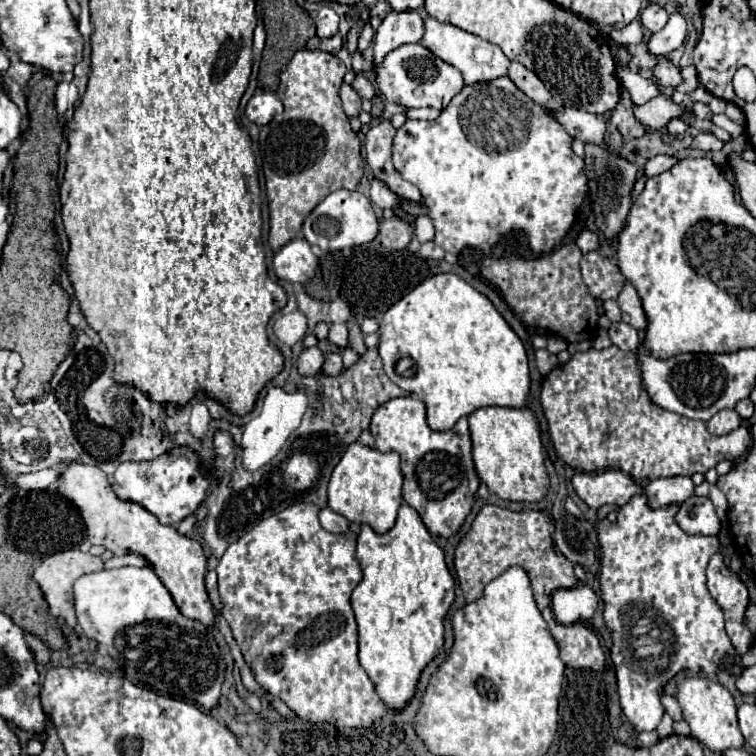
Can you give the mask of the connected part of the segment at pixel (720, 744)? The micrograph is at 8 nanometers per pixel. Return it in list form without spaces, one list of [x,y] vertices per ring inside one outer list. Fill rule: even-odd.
[[[685,678],[677,688],[677,700],[683,708],[683,718],[691,728],[691,736],[713,752],[741,748],[745,738],[737,724],[737,708],[731,692],[711,678]]]

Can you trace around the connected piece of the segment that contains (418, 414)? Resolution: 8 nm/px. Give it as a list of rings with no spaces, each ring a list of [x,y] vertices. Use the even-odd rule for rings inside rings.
[[[393,398],[375,410],[371,434],[379,452],[397,452],[405,476],[403,498],[413,506],[433,536],[451,538],[465,522],[473,496],[479,488],[479,476],[471,460],[471,436],[467,418],[461,418],[451,430],[435,432],[427,426],[425,404],[419,398]]]

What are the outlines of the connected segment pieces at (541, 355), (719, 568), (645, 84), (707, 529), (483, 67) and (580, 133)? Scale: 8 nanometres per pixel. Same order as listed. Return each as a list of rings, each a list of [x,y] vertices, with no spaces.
[[[535,350],[535,360],[537,360],[537,368],[543,376],[547,376],[559,362],[557,362],[557,356],[547,352],[547,350]]]
[[[715,552],[707,566],[707,588],[723,608],[725,628],[735,650],[739,654],[745,654],[755,638],[743,624],[749,596],[745,584],[739,578],[735,578],[725,566],[721,552]]]
[[[617,68],[617,76],[619,76],[623,88],[629,90],[635,104],[643,104],[659,94],[659,88],[651,80],[643,78],[641,74],[631,72],[629,68]]]
[[[691,496],[681,504],[677,522],[687,534],[719,534],[721,530],[721,520],[711,500],[699,496]]]
[[[425,16],[425,36],[423,36],[421,44],[427,46],[435,56],[445,60],[447,64],[461,70],[465,84],[475,84],[475,82],[487,82],[487,80],[501,78],[501,76],[507,74],[507,68],[511,64],[511,60],[503,54],[503,50],[497,44],[481,40],[479,36],[469,34],[469,32],[465,32],[465,30],[453,26],[453,24],[437,22],[431,16]]]
[[[563,108],[557,114],[559,122],[563,122],[563,126],[567,128],[567,132],[581,140],[581,142],[591,142],[591,144],[599,144],[605,146],[605,134],[607,134],[607,122],[603,118],[599,118],[597,114],[589,114],[583,110],[571,110],[571,108]]]

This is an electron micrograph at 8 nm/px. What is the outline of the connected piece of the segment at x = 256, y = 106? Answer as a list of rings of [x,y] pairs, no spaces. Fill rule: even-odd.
[[[257,92],[251,96],[251,100],[247,102],[245,114],[251,122],[255,122],[257,126],[269,124],[273,120],[273,116],[283,112],[283,104],[281,100],[271,94],[271,92]]]

